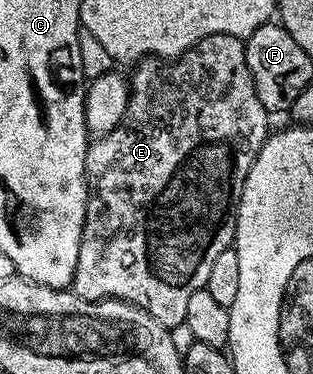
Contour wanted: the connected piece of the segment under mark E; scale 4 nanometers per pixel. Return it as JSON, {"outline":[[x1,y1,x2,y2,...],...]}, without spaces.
{"outline":[[209,35,205,39,201,39,189,51,185,51,179,57,174,59,164,59,161,57,144,57,142,61,134,66,135,69,129,73,129,92,127,95,127,110,121,119,121,123,117,123,117,127,113,127,113,131,109,131,103,137,96,137,88,144,87,154,85,155,85,167,87,168,87,214,85,215,85,223,81,231,81,247,77,251,77,271,73,275,69,289,70,292,76,293,81,299,89,299,90,301,105,301,114,299,117,301,127,301,131,305,136,305,145,310,149,315,153,315,153,319,157,319,157,323,161,323,167,329,172,330,183,324,185,319,185,310,189,304,189,295,193,295,193,291,204,288,209,279,209,271,213,268,213,263,217,260,217,255,221,255,221,251,232,248,235,239,235,220,239,214,239,200,241,199,241,191,245,187,245,179,249,175,249,171,253,167,253,163,257,159,257,155,261,151,261,147,267,142,269,136,269,128,267,129,267,120,269,114,265,107,261,107,261,99,257,99,257,91,253,87,253,75,249,71,249,63,245,63,245,41,242,37,234,37,233,35]]}

